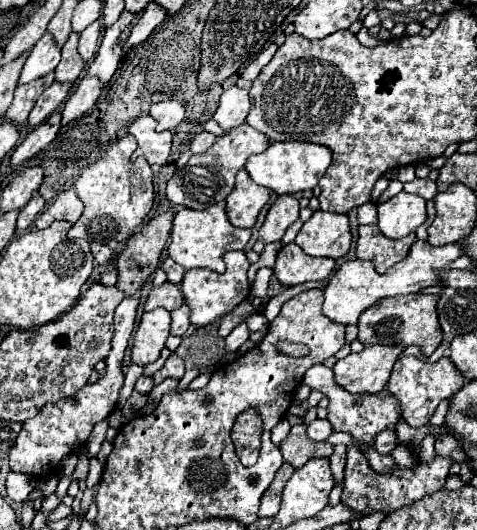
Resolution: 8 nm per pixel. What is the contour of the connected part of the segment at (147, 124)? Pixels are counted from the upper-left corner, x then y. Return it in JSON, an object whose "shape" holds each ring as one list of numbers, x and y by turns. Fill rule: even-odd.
{"shape":[[150,115,138,117,130,127,128,133,136,137,138,149,134,155,144,155,150,165,164,165,168,155,170,155,170,145,172,145,172,133,162,131,158,133,156,121]]}

